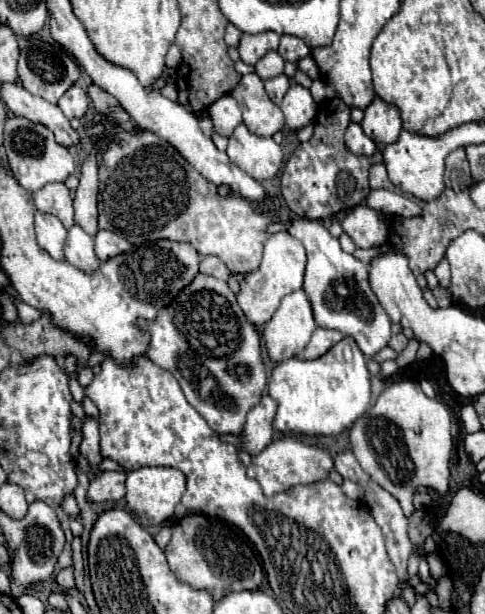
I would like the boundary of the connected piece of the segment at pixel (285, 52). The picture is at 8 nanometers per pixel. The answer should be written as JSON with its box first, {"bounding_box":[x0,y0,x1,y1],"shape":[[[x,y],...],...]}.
{"bounding_box":[277,35,311,63],"shape":[[[283,35],[277,51],[285,61],[291,61],[291,63],[297,63],[311,53],[311,49],[305,45],[305,41],[301,41],[299,37],[293,37],[293,35]]]}

